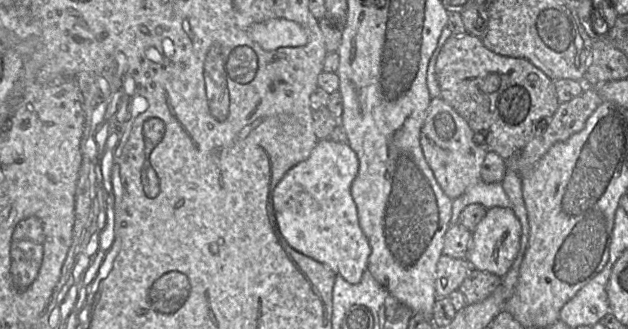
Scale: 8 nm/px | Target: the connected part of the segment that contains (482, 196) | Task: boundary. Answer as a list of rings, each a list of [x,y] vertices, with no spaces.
[[[478,181],[465,193],[452,200],[450,226],[458,223],[461,211],[470,204],[480,204],[486,209],[493,207],[511,208],[511,203],[501,183]]]

